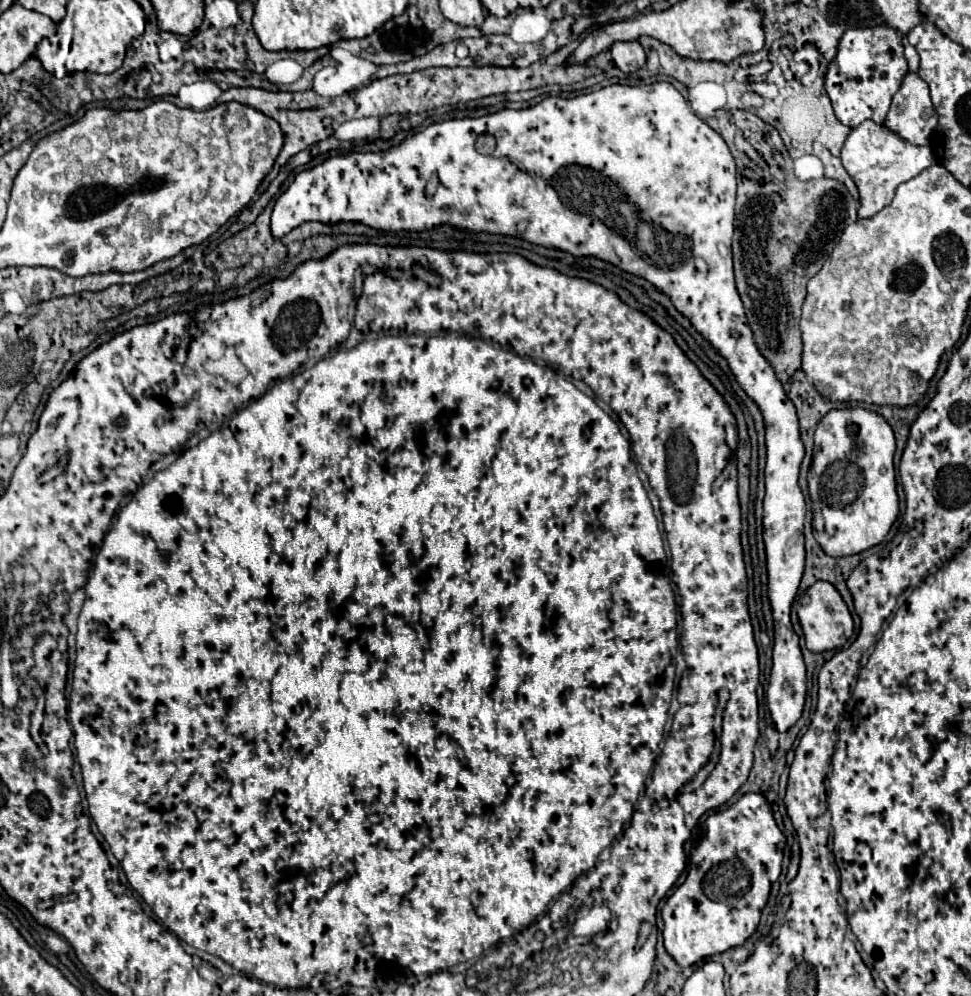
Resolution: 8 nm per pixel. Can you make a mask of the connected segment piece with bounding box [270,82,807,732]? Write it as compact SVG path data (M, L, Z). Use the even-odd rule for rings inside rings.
M615 84L569 100L551 96L525 110L505 108L483 118L437 122L387 152L333 156L323 164L295 176L289 188L275 202L270 228L275 240L280 240L293 228L309 220L323 224L361 222L383 232L425 232L447 224L469 232L519 236L531 244L557 248L579 258L593 256L605 260L623 272L645 278L659 292L669 296L673 306L717 350L717 354L727 360L737 384L763 414L766 445L763 542L767 552L767 594L775 620L773 668L767 688L767 706L775 728L785 732L801 718L807 694L807 676L799 636L789 620L791 602L795 600L805 568L803 520L807 508L803 492L797 484L805 450L799 438L795 406L787 398L781 382L775 378L769 362L759 354L737 294L731 262L737 195L735 176L736 165L725 140L693 114L673 84ZM481 134L491 134L495 138L497 146L491 154L477 152L475 142ZM433 178L437 180L437 186L429 190L427 186Z

